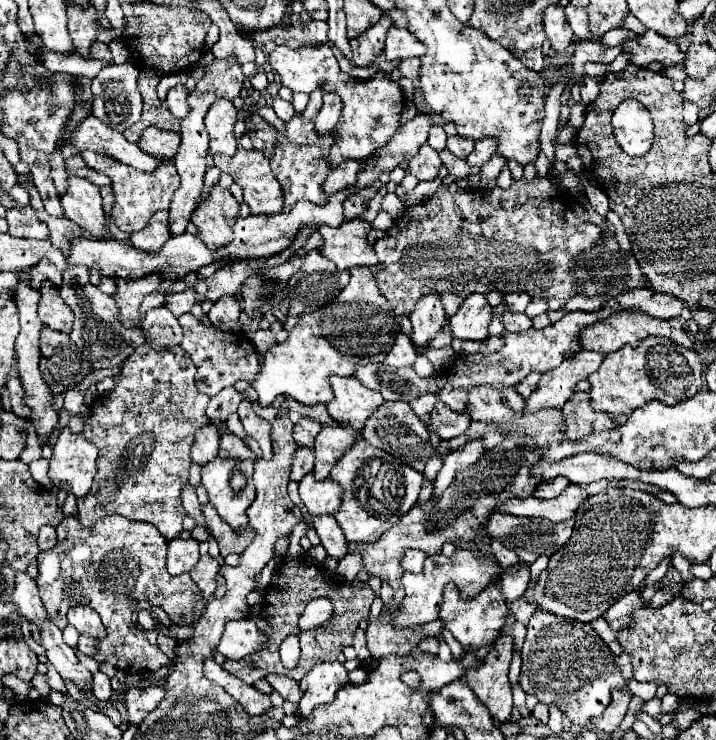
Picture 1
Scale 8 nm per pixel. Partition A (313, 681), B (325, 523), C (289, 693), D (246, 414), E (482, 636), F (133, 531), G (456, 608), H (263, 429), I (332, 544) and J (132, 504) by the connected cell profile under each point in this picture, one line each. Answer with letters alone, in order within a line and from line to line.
A
B I
C
D H
E G
F
J

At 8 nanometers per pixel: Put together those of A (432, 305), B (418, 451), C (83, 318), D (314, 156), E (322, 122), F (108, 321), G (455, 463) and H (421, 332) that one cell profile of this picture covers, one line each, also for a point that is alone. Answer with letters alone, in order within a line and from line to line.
A H
B
C F
D
E
G

